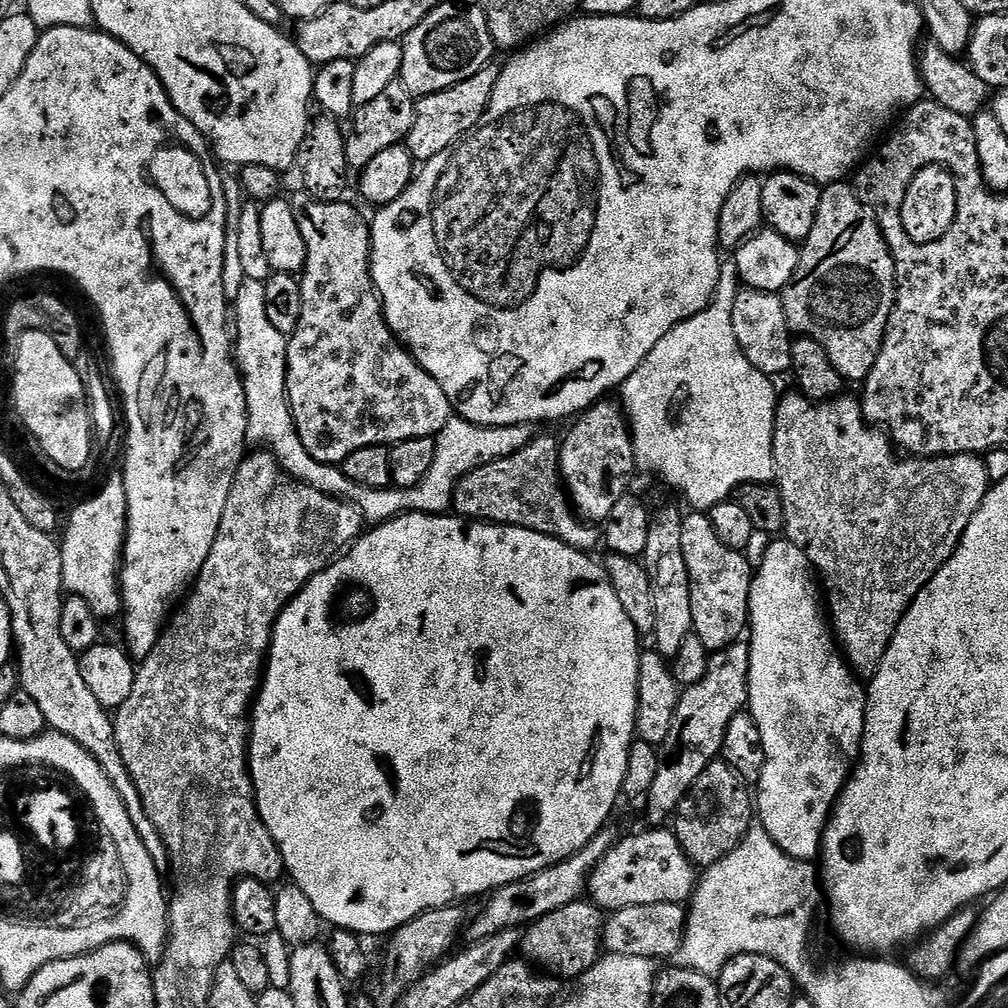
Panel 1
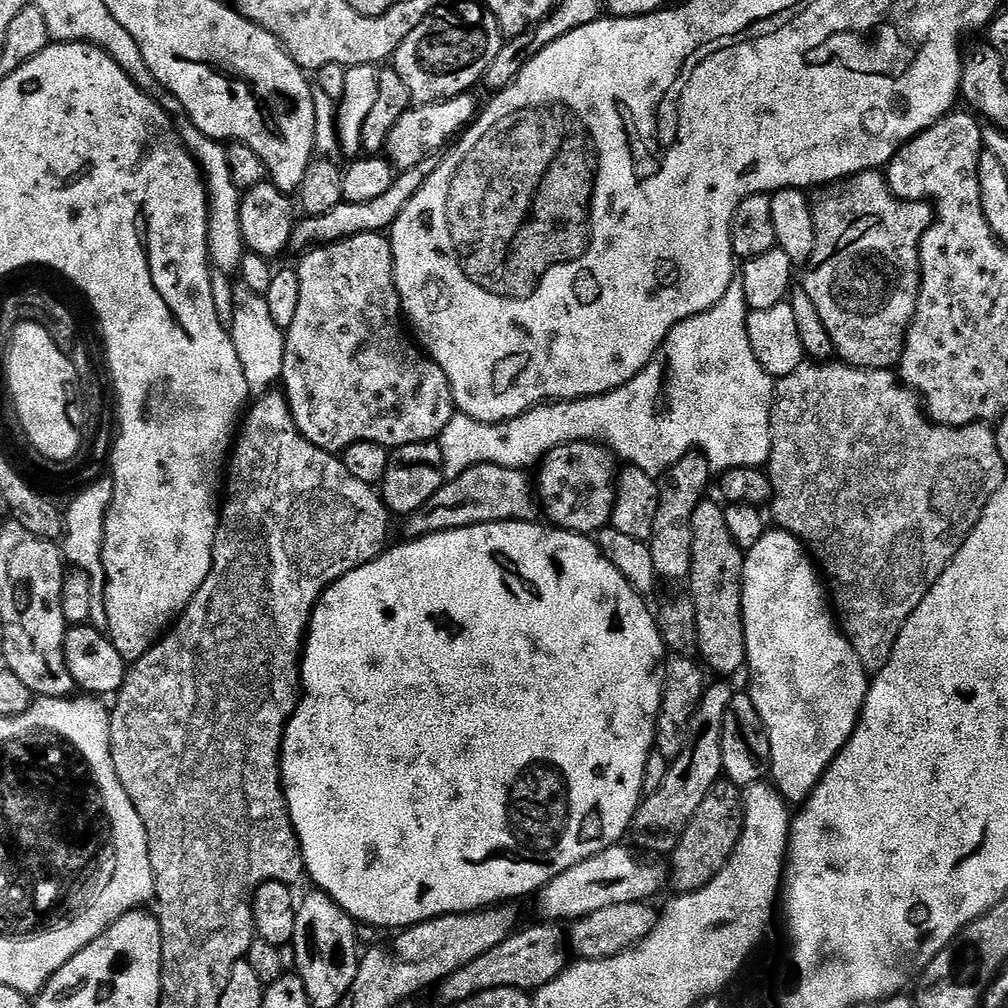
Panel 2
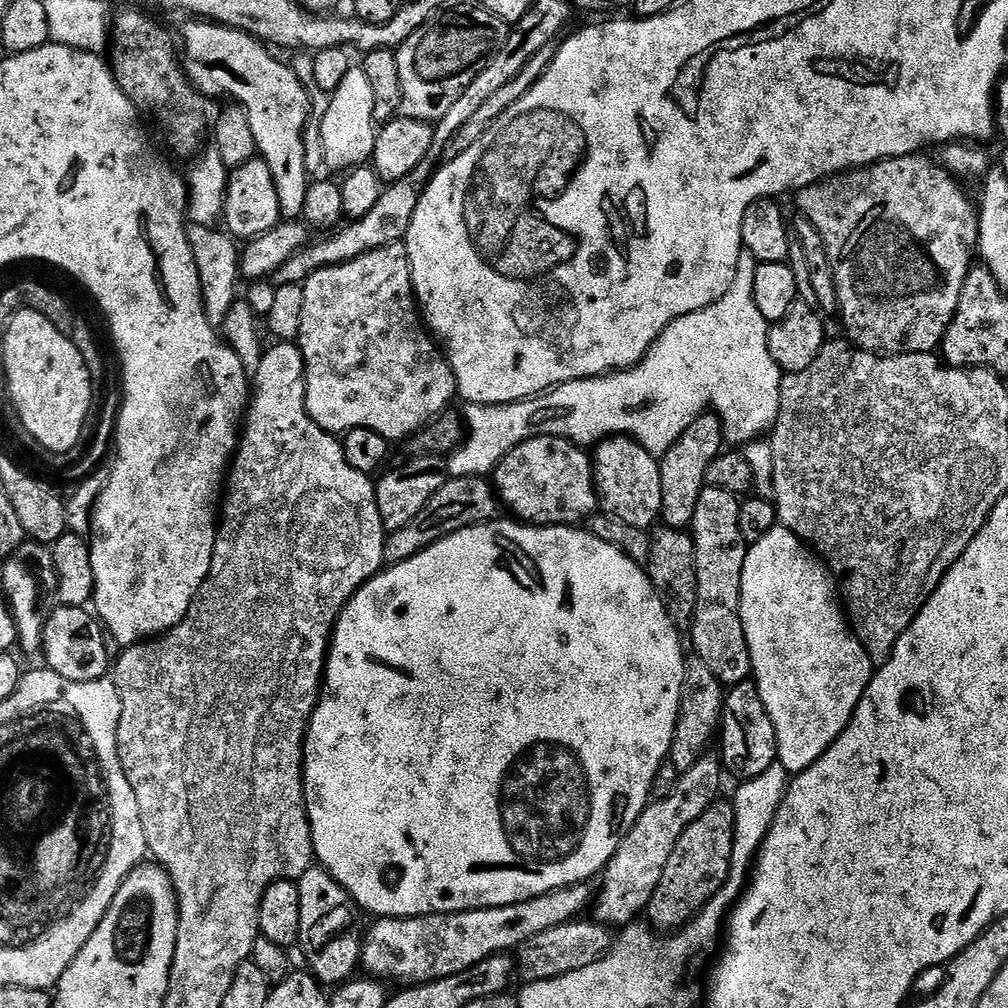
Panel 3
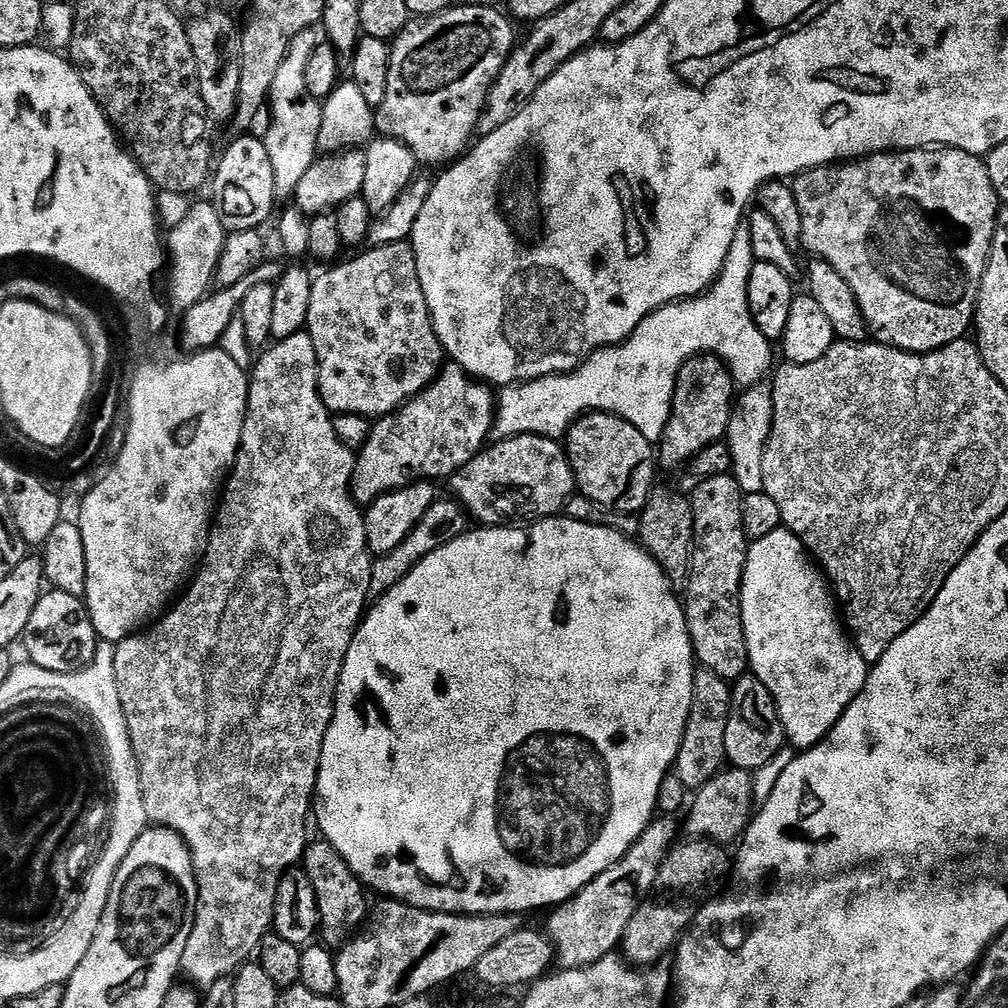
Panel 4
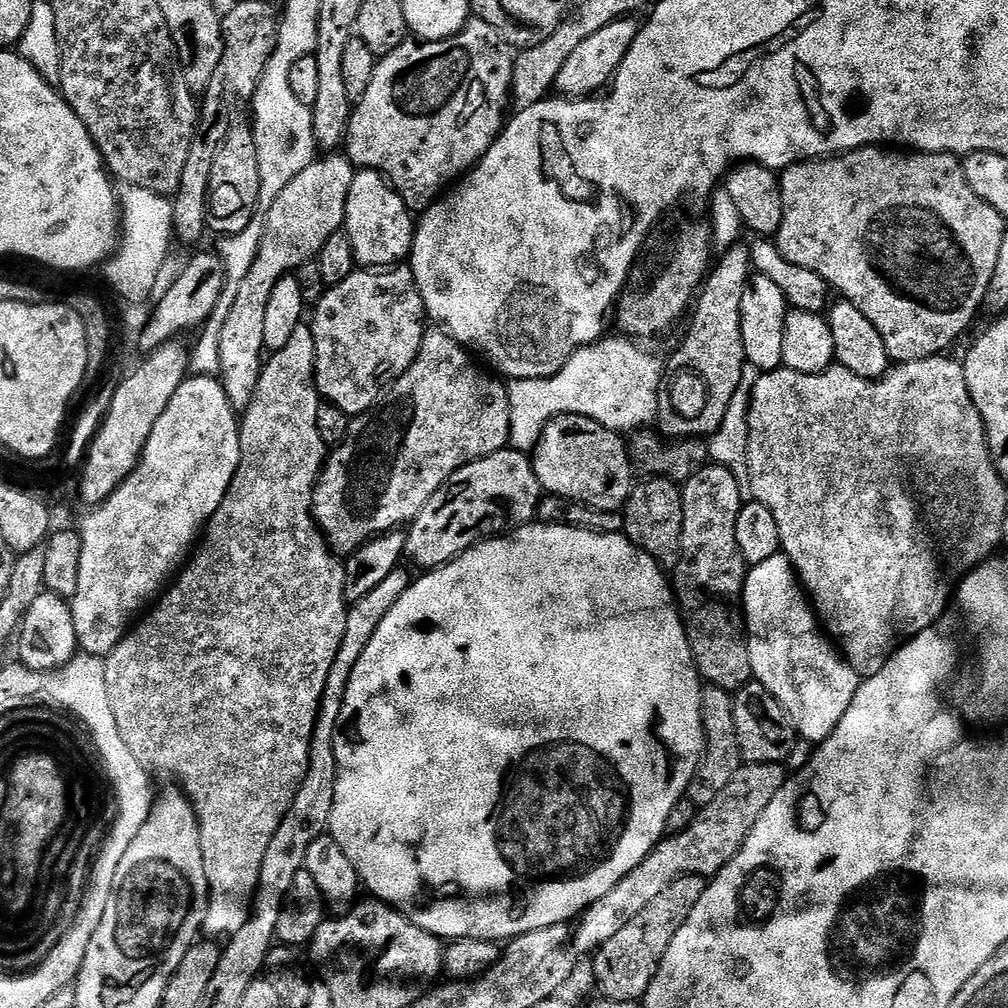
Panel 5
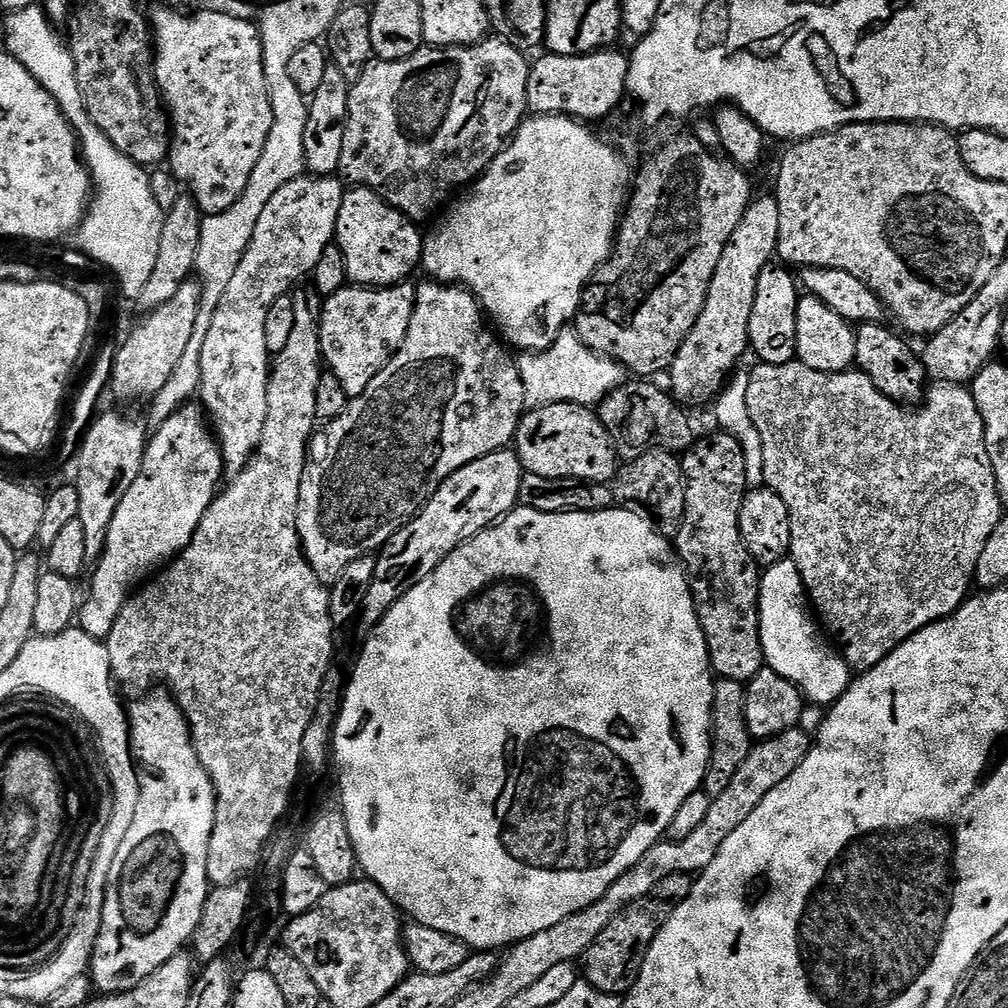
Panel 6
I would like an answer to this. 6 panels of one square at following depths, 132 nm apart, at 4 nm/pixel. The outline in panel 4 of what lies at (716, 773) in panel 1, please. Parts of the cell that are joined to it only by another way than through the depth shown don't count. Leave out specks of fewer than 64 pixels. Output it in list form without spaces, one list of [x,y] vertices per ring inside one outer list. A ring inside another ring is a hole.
[[[688,838],[677,843],[668,856],[660,863],[660,873],[656,875],[654,891],[641,903],[640,909],[630,918],[622,941],[622,956],[633,966],[659,964],[664,956],[673,951],[696,919],[700,895],[712,888],[715,880],[720,880],[730,872],[730,856],[721,845],[707,838]]]

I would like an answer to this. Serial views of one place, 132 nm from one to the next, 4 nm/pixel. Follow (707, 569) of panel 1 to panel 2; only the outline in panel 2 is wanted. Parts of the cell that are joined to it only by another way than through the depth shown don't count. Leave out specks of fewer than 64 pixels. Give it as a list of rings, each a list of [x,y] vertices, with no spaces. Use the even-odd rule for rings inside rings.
[[[711,498],[701,500],[698,510],[694,510],[692,533],[692,573],[687,583],[692,584],[690,598],[698,618],[696,648],[700,652],[699,659],[709,673],[717,672],[720,675],[717,677],[732,678],[728,676],[734,675],[739,668],[741,671],[748,659],[742,610],[745,553],[734,542],[734,538],[730,538],[724,508],[716,505]]]

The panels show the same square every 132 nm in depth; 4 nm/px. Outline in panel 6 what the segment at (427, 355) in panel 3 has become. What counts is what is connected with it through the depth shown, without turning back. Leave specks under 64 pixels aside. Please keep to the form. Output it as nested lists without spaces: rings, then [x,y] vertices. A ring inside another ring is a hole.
[[[412,282],[389,284],[387,288],[345,286],[323,301],[324,309],[318,312],[320,354],[349,398],[362,394],[402,346],[414,314],[416,289]]]

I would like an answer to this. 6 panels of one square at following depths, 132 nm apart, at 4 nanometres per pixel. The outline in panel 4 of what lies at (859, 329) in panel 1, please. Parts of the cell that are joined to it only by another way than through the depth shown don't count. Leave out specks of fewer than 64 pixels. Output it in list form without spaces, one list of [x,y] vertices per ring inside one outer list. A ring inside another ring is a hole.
[[[943,146],[935,148],[913,148],[911,150],[897,150],[895,152],[878,152],[874,156],[865,156],[837,162],[822,168],[811,168],[808,172],[802,172],[795,177],[790,184],[794,198],[798,202],[798,214],[802,214],[802,248],[806,253],[813,252],[813,257],[830,262],[842,278],[854,290],[858,298],[858,304],[868,323],[869,333],[879,343],[887,344],[890,348],[897,348],[903,352],[937,352],[947,344],[953,344],[956,340],[965,339],[969,335],[974,324],[974,312],[971,307],[956,308],[977,295],[978,285],[982,282],[984,271],[988,265],[988,255],[992,252],[992,239],[998,227],[998,217],[1002,211],[1002,205],[996,196],[994,186],[988,177],[988,169],[982,163],[981,157],[972,156],[969,152],[963,152],[957,148]]]

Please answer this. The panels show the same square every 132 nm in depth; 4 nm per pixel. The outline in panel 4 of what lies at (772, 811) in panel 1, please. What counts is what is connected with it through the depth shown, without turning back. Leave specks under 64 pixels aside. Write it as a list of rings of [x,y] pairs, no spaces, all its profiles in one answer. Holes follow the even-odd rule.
[[[782,526],[774,530],[774,534],[766,534],[766,538],[749,543],[744,581],[740,587],[740,609],[751,675],[757,676],[762,686],[770,690],[782,718],[787,743],[797,750],[813,748],[831,732],[850,702],[854,702],[866,682],[870,665],[854,647],[842,623],[828,577],[800,539],[787,528]]]

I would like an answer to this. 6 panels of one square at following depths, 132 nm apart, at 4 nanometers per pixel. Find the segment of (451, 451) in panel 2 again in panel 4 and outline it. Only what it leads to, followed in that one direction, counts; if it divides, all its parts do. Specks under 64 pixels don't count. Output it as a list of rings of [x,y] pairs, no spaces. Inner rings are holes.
[[[741,226],[738,234],[734,234],[734,242],[728,251],[724,268],[720,271],[720,277],[703,296],[693,296],[690,300],[668,304],[665,308],[650,313],[623,344],[614,344],[610,348],[602,348],[592,353],[575,372],[565,372],[562,376],[543,376],[540,380],[525,380],[522,384],[501,387],[491,439],[509,440],[511,436],[560,438],[581,416],[590,412],[609,412],[612,416],[620,416],[633,424],[642,434],[642,438],[658,442],[663,438],[668,420],[672,416],[672,399],[676,393],[678,374],[684,363],[694,356],[711,354],[720,357],[728,365],[733,381],[741,389],[750,389],[761,383],[774,368],[773,345],[762,334],[762,330],[758,330],[750,314],[748,283],[753,263],[750,230],[747,226]]]

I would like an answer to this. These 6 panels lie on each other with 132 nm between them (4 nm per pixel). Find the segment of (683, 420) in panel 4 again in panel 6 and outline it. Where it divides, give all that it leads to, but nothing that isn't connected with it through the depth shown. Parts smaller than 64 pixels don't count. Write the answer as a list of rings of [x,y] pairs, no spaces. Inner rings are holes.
[[[757,195],[746,214],[742,214],[738,230],[730,234],[726,250],[722,250],[722,262],[718,262],[718,270],[714,270],[714,278],[710,278],[706,306],[702,306],[694,330],[686,334],[672,359],[670,392],[681,405],[715,401],[737,371],[736,363],[750,348],[750,314],[754,310],[754,294],[758,294],[758,278],[762,278],[762,270],[773,263],[777,246],[778,202],[775,195]]]

